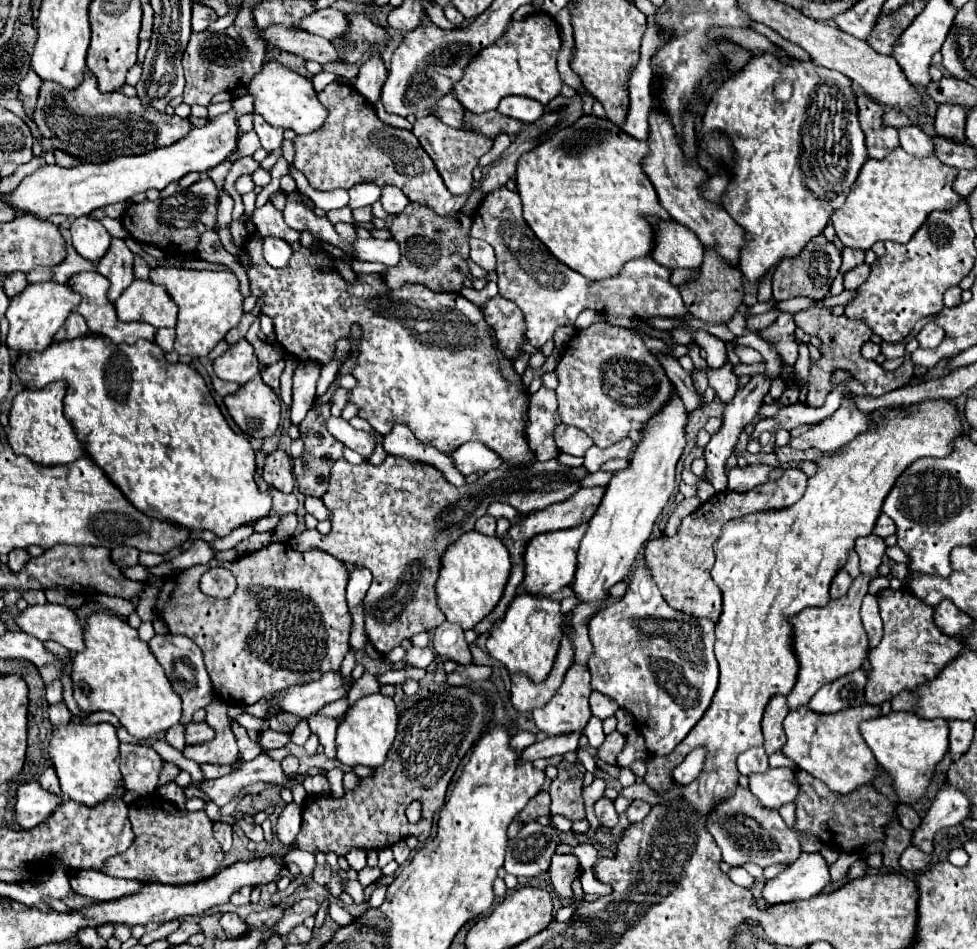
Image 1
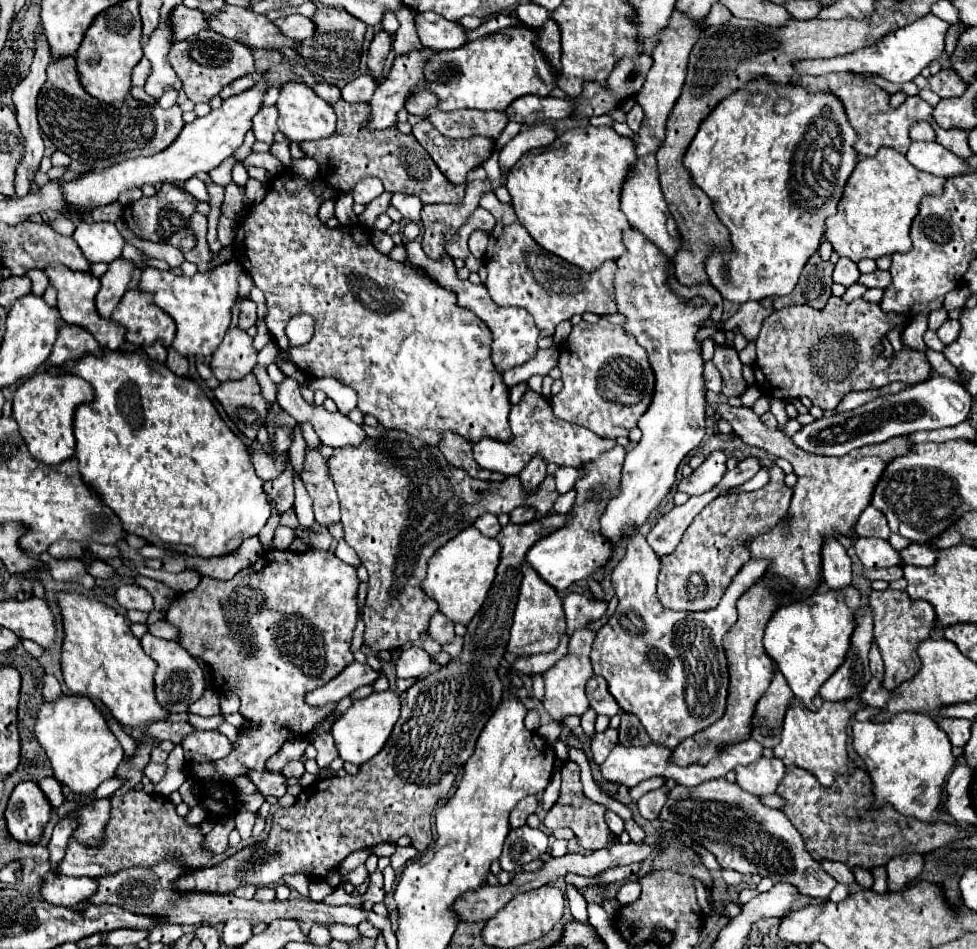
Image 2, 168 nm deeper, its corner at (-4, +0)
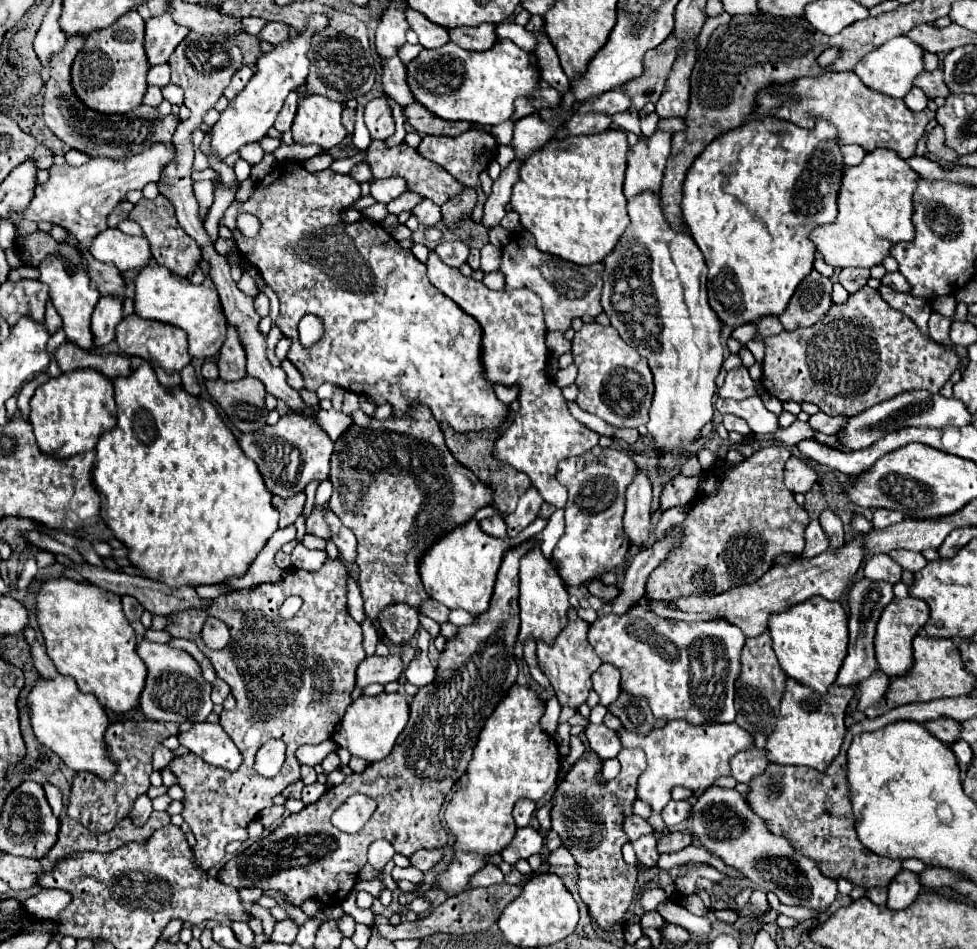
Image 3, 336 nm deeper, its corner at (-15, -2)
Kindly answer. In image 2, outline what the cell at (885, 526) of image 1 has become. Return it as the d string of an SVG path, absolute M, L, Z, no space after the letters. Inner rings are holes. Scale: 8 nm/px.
M872 506L864 508L864 512L860 514L860 520L856 522L854 530L856 530L858 536L878 536L878 538L888 538L890 536L886 516Z

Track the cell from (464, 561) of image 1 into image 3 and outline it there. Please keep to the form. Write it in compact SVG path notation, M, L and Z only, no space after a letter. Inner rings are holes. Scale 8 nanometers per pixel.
M471 520L469 526L459 526L459 530L453 530L447 534L447 538L439 540L419 564L419 574L427 594L451 610L463 608L473 616L483 614L483 610L489 606L495 578L507 548L507 540L485 534L475 520Z

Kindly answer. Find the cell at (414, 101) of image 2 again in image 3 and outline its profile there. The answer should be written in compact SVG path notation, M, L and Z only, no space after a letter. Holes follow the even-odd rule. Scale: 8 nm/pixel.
M399 56L383 60L383 90L399 106L409 106L409 104L415 102L413 92L411 92L411 88L407 84L407 68L399 60Z

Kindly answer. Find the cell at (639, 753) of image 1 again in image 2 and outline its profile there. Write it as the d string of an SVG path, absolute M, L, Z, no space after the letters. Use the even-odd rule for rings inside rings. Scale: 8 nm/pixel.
M630 712L620 714L618 732L620 732L620 744L622 746L646 746L650 742L650 736L646 734L644 726Z

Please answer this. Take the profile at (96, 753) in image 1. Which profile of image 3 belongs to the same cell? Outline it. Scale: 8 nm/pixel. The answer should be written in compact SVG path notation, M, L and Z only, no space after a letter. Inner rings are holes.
M57 676L55 680L41 678L29 692L27 702L31 708L31 726L37 740L51 748L67 768L77 774L89 772L101 780L109 780L119 770L119 764L113 762L105 744L109 718L95 694L85 694L71 678Z

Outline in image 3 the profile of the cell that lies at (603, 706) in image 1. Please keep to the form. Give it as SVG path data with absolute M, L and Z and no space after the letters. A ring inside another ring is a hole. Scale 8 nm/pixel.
M601 664L601 668L593 674L593 690L599 694L601 704L605 708L609 708L611 704L615 704L615 700L621 694L621 686L619 686L619 670L615 670L615 666L611 664Z

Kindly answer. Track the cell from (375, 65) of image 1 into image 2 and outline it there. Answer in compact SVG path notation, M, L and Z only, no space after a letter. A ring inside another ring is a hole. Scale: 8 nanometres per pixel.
M380 30L368 48L368 68L378 82L384 78L382 72L384 72L384 62L390 48L392 48L392 36L386 30Z

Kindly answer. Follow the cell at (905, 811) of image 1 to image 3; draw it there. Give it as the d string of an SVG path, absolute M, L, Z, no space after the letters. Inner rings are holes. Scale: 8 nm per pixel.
M901 870L889 884L889 900L887 906L893 910L903 910L911 906L911 902L917 900L921 892L921 880L919 874L911 870Z

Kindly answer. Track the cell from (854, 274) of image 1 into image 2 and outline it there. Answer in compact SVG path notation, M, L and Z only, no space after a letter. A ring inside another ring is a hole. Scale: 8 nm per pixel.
M874 270L870 274L862 274L860 284L868 286L868 288L888 288L888 284L892 282L890 278L890 272L884 272L884 270Z

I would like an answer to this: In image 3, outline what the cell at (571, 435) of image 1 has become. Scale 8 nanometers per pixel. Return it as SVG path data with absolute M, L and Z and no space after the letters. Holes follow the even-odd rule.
M429 250L427 270L433 286L481 324L483 366L487 366L487 378L495 384L521 386L521 410L515 414L513 424L503 432L503 436L495 440L493 458L525 472L531 478L531 484L543 494L545 502L563 508L567 504L567 490L563 490L557 480L557 464L565 458L581 456L595 448L599 444L599 434L571 416L561 390L555 386L553 378L545 374L549 350L545 344L547 330L537 294L531 294L531 290L489 290L483 282L463 276L459 268L447 266L435 250Z

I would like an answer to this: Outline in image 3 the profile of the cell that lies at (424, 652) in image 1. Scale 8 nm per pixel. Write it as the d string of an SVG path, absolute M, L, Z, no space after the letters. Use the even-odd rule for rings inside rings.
M421 652L419 656L415 656L411 660L411 664L405 670L405 678L415 686L425 686L425 684L433 682L435 668L431 666L431 660L429 660L427 652Z

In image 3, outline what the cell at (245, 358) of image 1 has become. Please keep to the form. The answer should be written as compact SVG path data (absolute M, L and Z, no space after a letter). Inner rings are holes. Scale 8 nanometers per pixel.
M229 326L227 328L227 342L223 344L221 348L221 354L219 354L219 376L223 380L241 380L247 376L247 370L245 370L245 362L247 362L247 356L245 356L245 348L241 344L241 338L239 338L239 330L235 326Z

